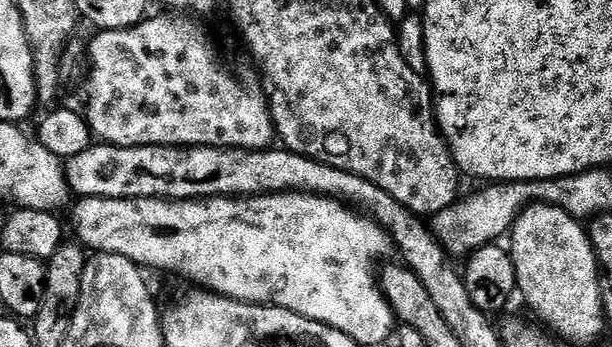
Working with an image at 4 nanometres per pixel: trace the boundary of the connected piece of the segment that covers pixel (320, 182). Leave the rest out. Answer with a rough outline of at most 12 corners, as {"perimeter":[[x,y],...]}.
{"perimeter":[[97,142],[64,161],[78,197],[311,192],[397,228],[379,186],[288,150]]}

